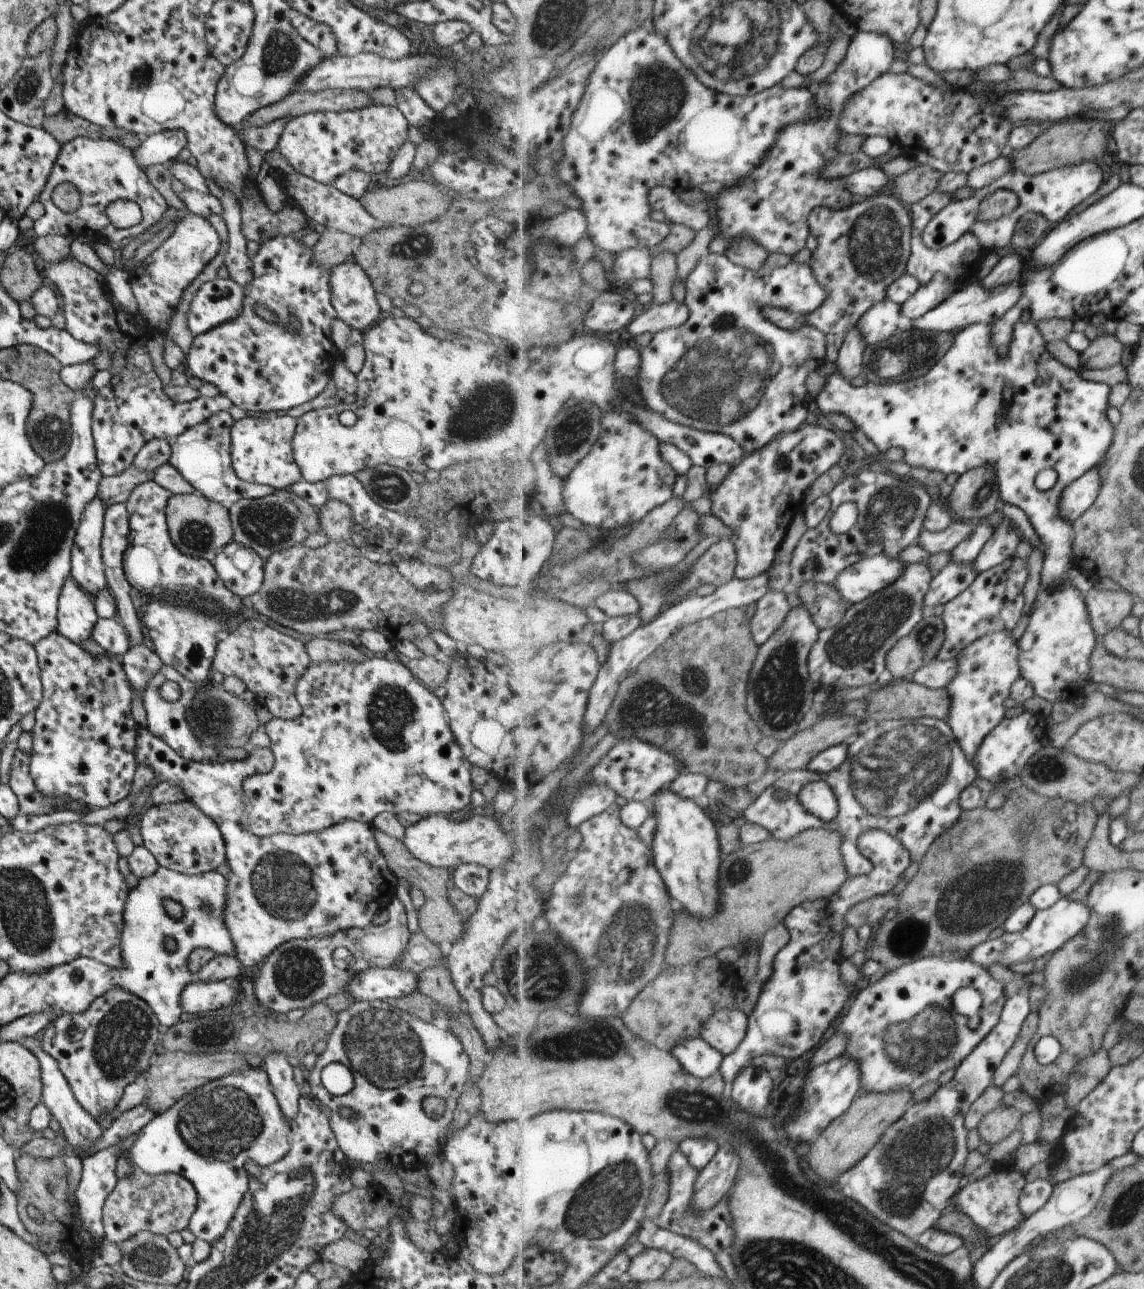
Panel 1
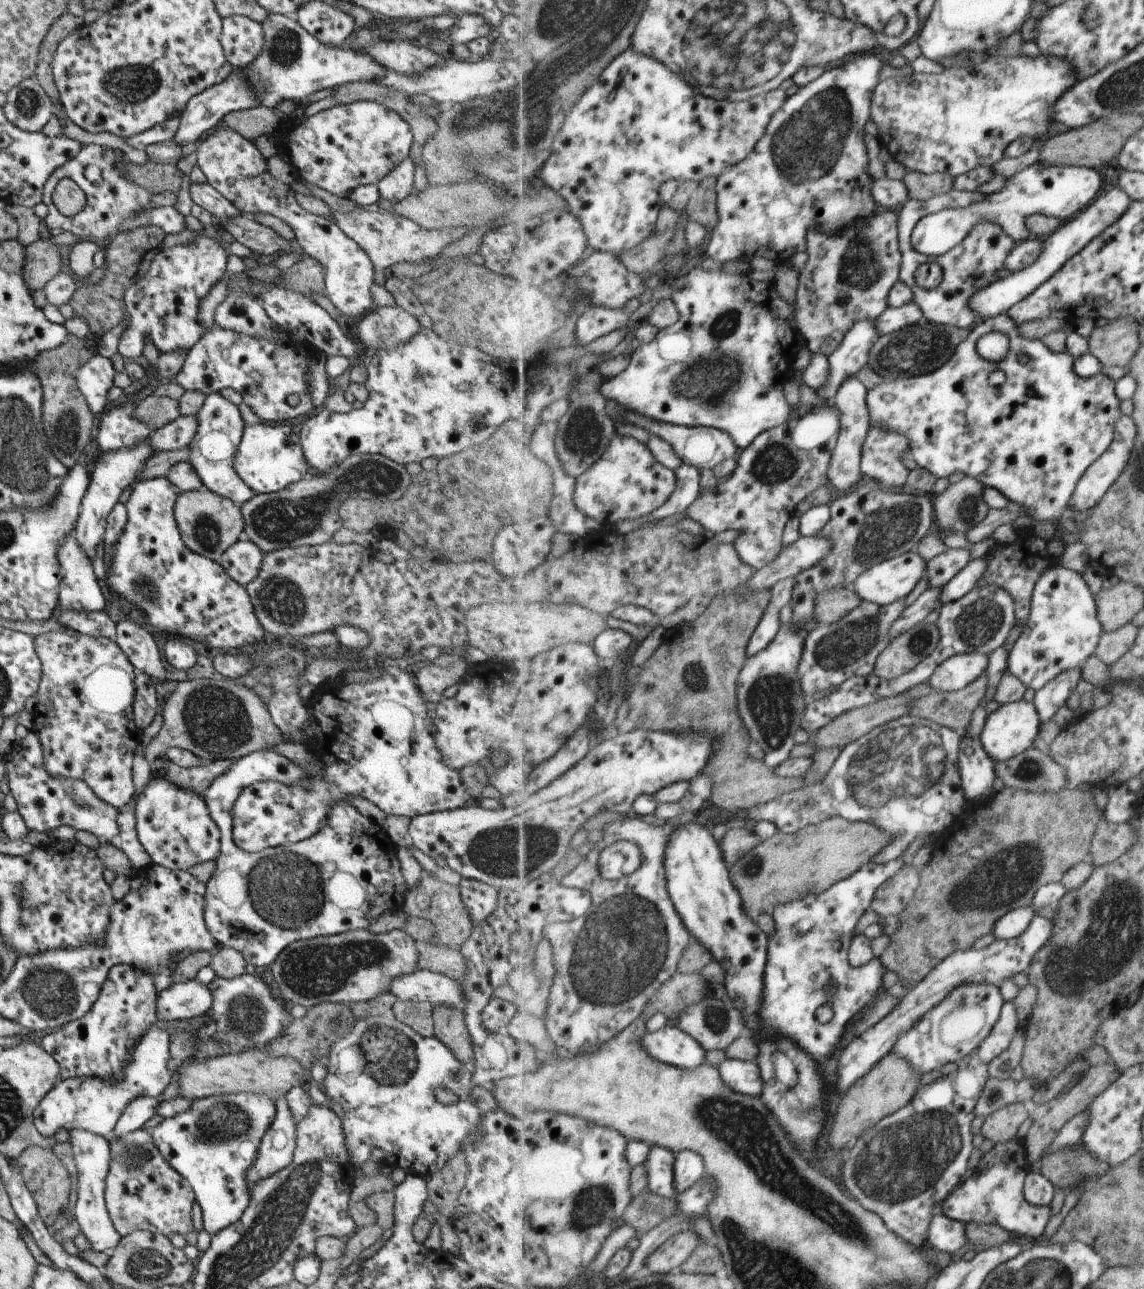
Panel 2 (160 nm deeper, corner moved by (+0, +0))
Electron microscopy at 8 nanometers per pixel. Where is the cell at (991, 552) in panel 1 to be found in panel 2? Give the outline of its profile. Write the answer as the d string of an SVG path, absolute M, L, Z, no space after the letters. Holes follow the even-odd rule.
M986 556L972 560L948 585L942 588L940 594L941 606L963 598L977 588L979 579L986 569Z

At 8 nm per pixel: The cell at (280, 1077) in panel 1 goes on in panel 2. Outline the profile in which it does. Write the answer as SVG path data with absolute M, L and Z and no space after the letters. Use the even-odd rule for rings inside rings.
M284 1096L274 1102L274 1107L276 1117L264 1132L255 1160L244 1174L249 1194L253 1184L285 1168L291 1160L296 1126Z

